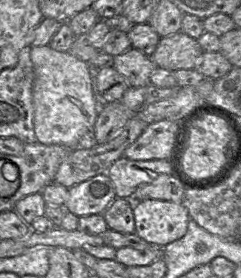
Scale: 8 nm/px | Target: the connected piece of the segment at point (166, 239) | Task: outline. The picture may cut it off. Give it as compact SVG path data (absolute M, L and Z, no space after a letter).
M148 199L134 201L135 234L157 247L182 238L190 216L182 203Z

